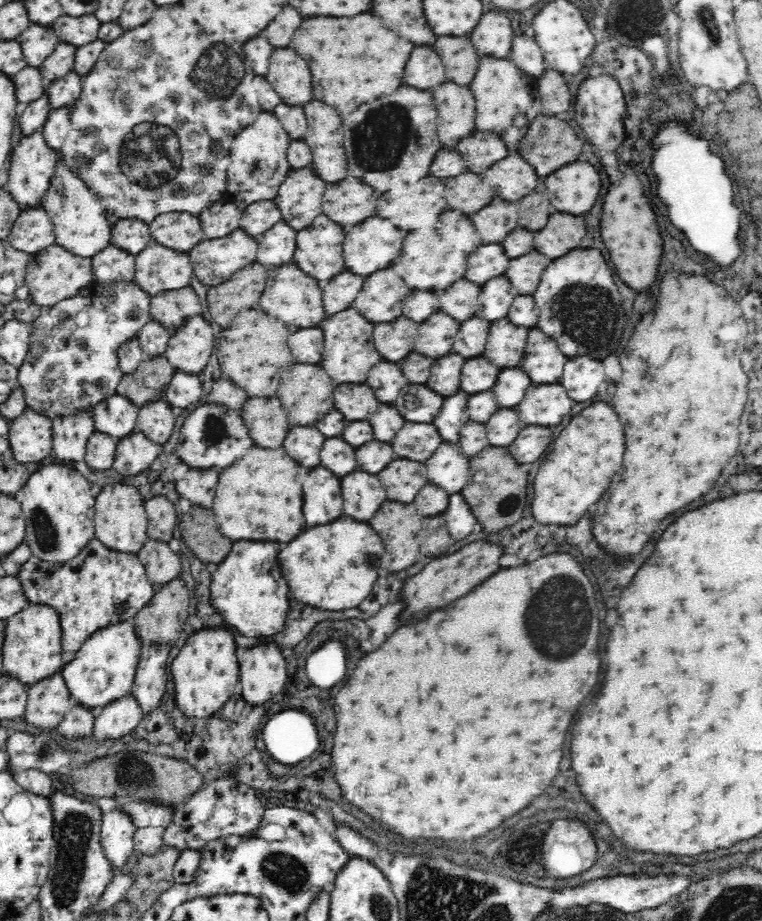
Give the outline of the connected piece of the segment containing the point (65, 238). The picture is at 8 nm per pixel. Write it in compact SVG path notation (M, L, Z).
M58 164L46 196L41 200L41 207L48 213L54 229L54 244L62 247L75 257L91 259L110 246L112 226L106 220L105 209L96 201L92 192L82 185L78 177Z

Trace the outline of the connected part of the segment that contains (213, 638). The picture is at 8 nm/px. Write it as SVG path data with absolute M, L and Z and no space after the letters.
M204 630L193 634L171 664L176 706L186 720L214 717L236 694L239 661L236 644L226 630Z

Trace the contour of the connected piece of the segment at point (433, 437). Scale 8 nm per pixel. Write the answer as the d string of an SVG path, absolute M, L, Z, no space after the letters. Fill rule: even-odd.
M406 422L398 434L392 440L392 448L400 458L408 458L414 462L424 462L430 458L436 450L436 446L440 444L440 436L436 432L436 428L430 424L414 424L414 422ZM410 446L414 446L416 450L410 452Z

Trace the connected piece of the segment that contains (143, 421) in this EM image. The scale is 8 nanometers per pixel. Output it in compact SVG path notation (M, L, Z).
M165 400L154 401L139 407L137 432L153 443L163 445L168 442L176 428L176 418L172 407Z

